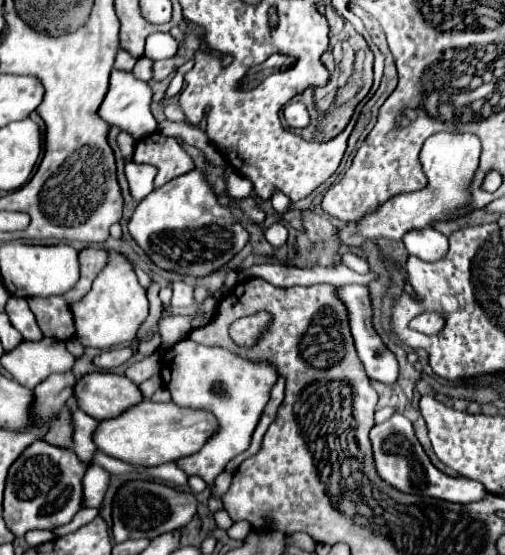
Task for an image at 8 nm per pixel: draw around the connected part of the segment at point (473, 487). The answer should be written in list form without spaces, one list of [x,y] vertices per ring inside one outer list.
[[[395,412],[387,422],[375,424],[369,432],[369,440],[373,446],[373,460],[375,460],[375,470],[377,470],[379,478],[401,492],[441,498],[441,500],[457,502],[457,504],[479,502],[487,494],[487,490],[485,490],[485,486],[481,486],[481,482],[469,480],[465,476],[447,476],[441,470],[437,470],[433,466],[433,462],[429,460],[429,456],[425,454],[419,440],[415,438],[411,422],[403,414]]]

